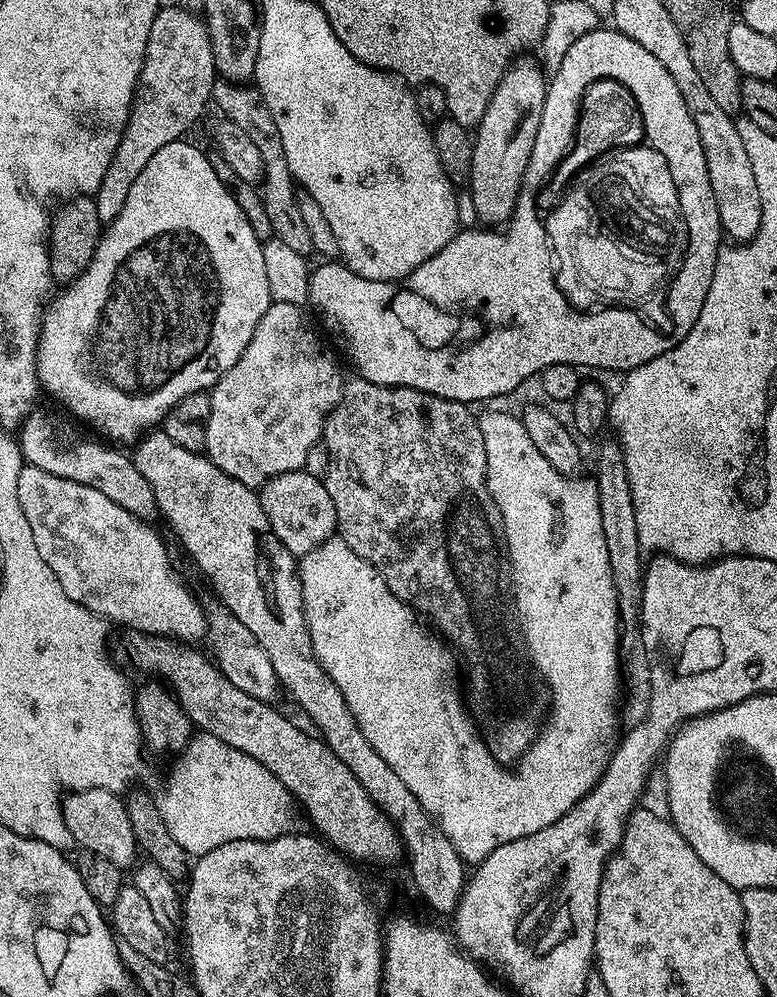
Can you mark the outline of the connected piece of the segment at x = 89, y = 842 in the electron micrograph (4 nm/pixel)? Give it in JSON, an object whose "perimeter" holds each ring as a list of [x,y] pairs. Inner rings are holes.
{"perimeter":[[[97,788],[85,792],[74,792],[63,797],[62,807],[66,826],[70,826],[72,839],[77,845],[80,844],[81,849],[102,854],[106,862],[116,865],[121,870],[131,869],[137,863],[138,847],[128,806],[117,793]]]}

